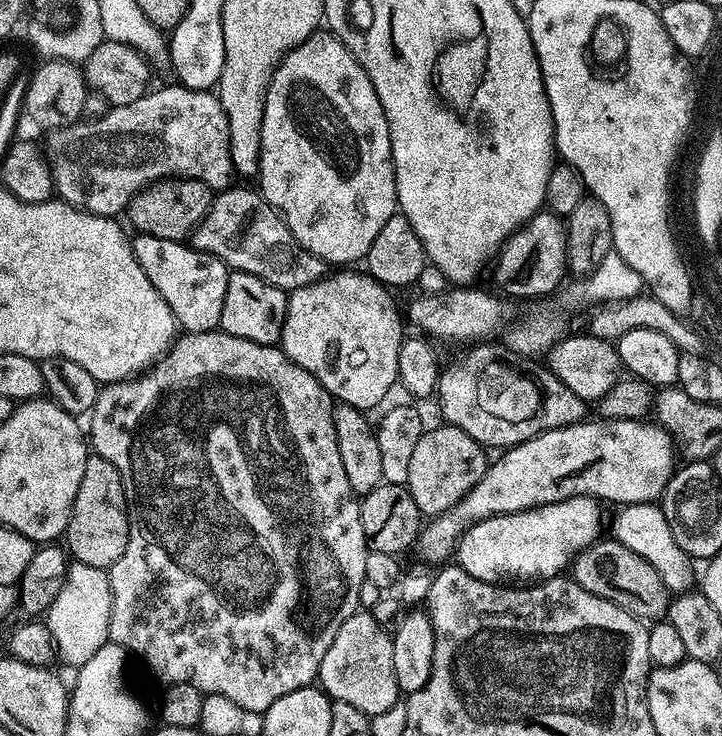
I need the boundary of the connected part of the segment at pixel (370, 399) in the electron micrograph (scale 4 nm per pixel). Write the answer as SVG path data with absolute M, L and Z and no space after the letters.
M352 270L346 276L332 276L327 275L324 279L311 284L310 286L304 286L298 290L288 293L288 309L286 310L286 318L284 319L284 325L282 326L282 334L280 335L279 347L284 349L284 353L293 361L310 374L314 378L318 378L318 382L328 392L328 395L332 397L333 401L349 404L355 408L361 410L369 410L368 408L376 408L384 400L384 395L391 390L392 384L397 383L398 380L398 350L400 349L400 343L406 338L405 321L402 319L402 312L396 309L395 304L392 302L393 293L389 291L385 285L376 281L373 276L367 274L352 273Z

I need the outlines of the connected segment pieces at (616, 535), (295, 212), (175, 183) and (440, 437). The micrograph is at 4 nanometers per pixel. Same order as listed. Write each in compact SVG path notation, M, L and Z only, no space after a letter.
M655 503L626 504L619 509L620 512L612 520L611 539L616 540L626 550L634 550L638 558L646 558L658 570L663 584L669 593L679 594L693 589L694 568L690 556L674 541L674 534L670 531L670 524L666 520L663 509Z
M317 30L313 32L310 38L306 38L306 42L302 42L298 47L293 48L291 52L286 53L280 65L274 70L271 82L268 83L266 90L266 98L264 99L264 117L262 118L262 146L260 147L260 174L258 177L258 191L263 196L274 211L279 212L281 218L286 222L286 226L294 234L294 238L298 238L298 242L302 242L302 246L306 246L306 250L310 250L310 254L314 254L318 258L322 258L325 265L332 264L350 264L352 266L355 260L363 261L368 255L370 246L374 246L374 238L378 238L378 230L382 230L382 226L386 226L386 222L390 222L390 218L397 215L398 205L396 203L396 175L394 174L394 162L392 161L392 147L390 146L390 126L386 122L386 114L382 110L382 102L378 98L378 94L374 90L374 86L370 82L370 78L366 74L366 70L354 58L354 54L350 54L350 50L339 40L338 37L332 35L328 30Z
M159 180L149 188L144 188L128 204L126 217L136 227L137 233L166 238L167 240L187 241L194 229L207 215L214 199L213 189L201 180Z
M441 423L439 427L429 427L418 439L411 455L406 485L418 510L428 518L450 511L474 486L478 486L490 463L484 445L470 438L470 434L458 430L453 424Z

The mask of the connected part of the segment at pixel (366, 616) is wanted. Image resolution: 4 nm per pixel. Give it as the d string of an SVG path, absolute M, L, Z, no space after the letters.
M357 610L334 634L330 650L320 663L318 684L332 700L350 702L357 710L362 710L370 717L390 710L401 699L402 693L394 678L394 646L389 629L374 622L371 611Z

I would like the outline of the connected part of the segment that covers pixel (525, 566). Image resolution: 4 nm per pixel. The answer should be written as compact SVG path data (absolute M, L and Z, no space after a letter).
M575 496L560 504L532 508L529 512L477 520L475 526L466 529L460 537L454 553L455 563L464 568L466 574L479 576L482 582L491 584L532 582L537 578L561 575L575 553L601 535L599 507L601 505L594 502L593 497Z

